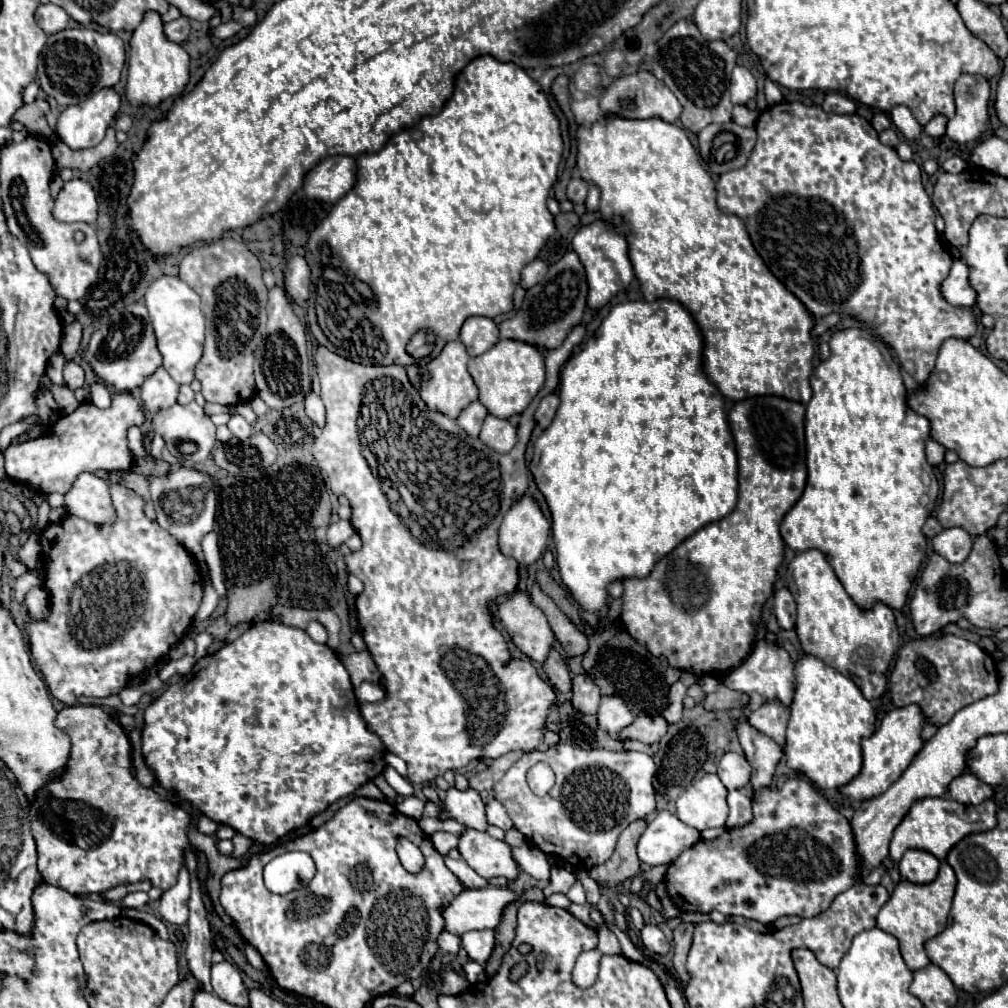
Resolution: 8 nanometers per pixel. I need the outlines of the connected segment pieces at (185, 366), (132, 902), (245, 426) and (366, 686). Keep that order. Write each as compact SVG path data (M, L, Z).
M161 275L145 291L145 307L149 311L149 319L157 337L157 349L163 355L163 367L179 385L189 385L193 381L195 365L199 363L203 353L205 317L199 305L199 295L179 277Z
M127 893L121 901L123 907L129 907L129 909L139 909L143 905L147 905L147 893Z
M233 415L231 421L227 423L227 427L231 429L231 433L237 437L237 439L249 439L253 435L253 427L241 417L241 415Z
M361 683L355 689L355 695L357 695L359 703L369 703L369 701L381 701L383 699L383 691L375 683Z

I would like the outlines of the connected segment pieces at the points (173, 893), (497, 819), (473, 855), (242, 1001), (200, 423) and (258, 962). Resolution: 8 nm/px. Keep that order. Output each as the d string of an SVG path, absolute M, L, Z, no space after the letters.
M181 865L179 869L179 877L177 883L163 891L161 899L159 899L159 913L165 921L175 923L175 925L185 925L189 919L189 909L187 909L187 901L189 901L189 871L185 869L185 865Z
M495 799L485 805L485 815L487 815L487 823L491 823L495 827L501 827L501 829L511 829L513 827L505 807L499 801L495 801Z
M465 829L459 835L459 853L481 877L507 877L509 881L519 875L519 865L511 857L509 845L489 837L485 831Z
M221 961L211 965L211 985L223 1001L239 1007L249 1007L249 991L243 983L241 971L233 963Z
M195 401L189 405L173 405L169 409L157 411L153 417L153 431L165 437L167 449L175 457L183 457L175 447L175 441L195 443L195 453L187 455L195 463L205 461L217 443L213 421Z
M247 945L247 947L245 947L245 957L247 957L247 961L249 961L255 969L259 969L259 971L265 969L265 963L263 963L263 959L261 959L261 955L259 955L259 951L257 951L255 947Z

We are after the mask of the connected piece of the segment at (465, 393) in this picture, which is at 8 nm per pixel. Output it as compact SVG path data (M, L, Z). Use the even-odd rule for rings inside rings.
M449 341L443 351L431 359L425 365L407 365L407 377L411 381L411 385L419 391L421 399L427 403L429 409L439 411L451 419L457 419L459 411L463 411L463 407L467 407L471 401L477 399L477 387L467 371L467 361L469 355L463 347L461 341Z

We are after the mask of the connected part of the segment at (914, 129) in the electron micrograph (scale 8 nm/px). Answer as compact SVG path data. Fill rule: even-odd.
M895 105L891 109L891 119L893 119L895 127L905 135L905 139L913 141L913 139L919 137L921 125L917 123L917 119L911 115L911 111L905 105Z

